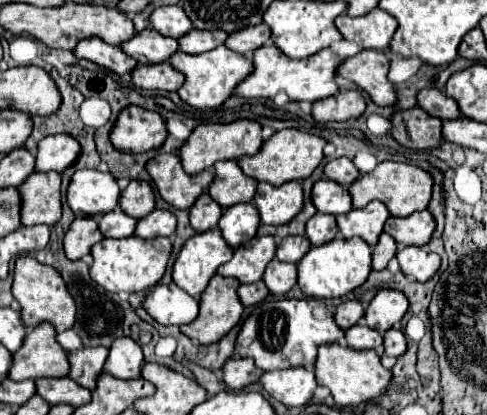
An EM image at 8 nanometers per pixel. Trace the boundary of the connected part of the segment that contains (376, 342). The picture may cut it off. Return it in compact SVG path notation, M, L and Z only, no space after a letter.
M363 323L347 329L345 331L345 341L351 349L359 349L359 351L361 349L377 349L377 347L383 345L383 337Z

